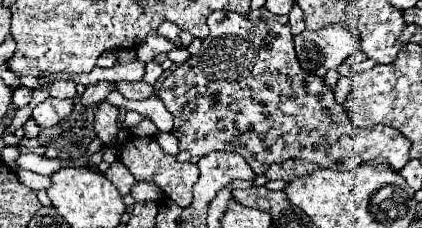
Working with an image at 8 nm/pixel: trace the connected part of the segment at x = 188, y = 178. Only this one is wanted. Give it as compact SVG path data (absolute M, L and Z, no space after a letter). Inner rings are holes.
M131 137L119 149L119 161L133 173L137 181L153 181L157 183L163 193L173 199L179 207L189 207L193 201L193 185L199 177L197 165L193 163L179 163L173 155L165 155L159 147L155 137Z

